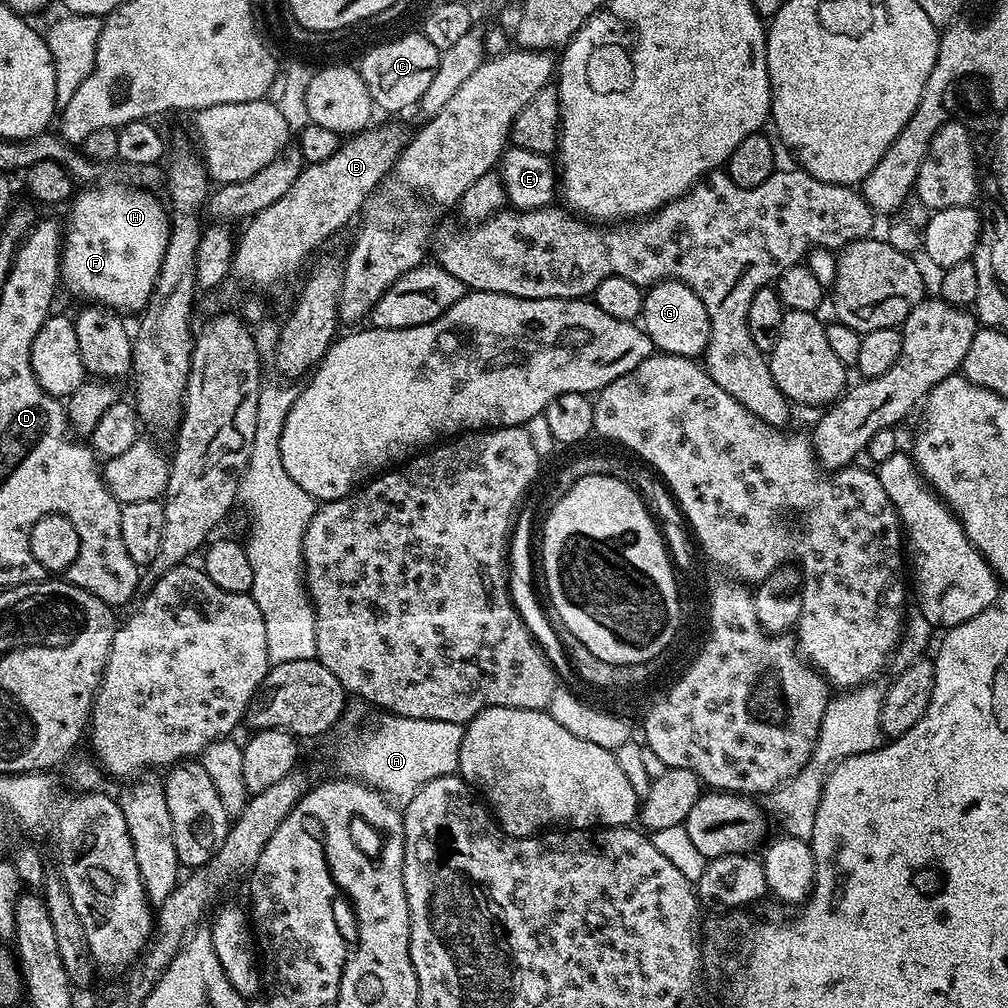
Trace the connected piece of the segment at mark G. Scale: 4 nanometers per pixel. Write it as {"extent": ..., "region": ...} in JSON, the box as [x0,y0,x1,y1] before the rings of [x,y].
{"extent":[639,278,710,357],"region":[[[665,278],[651,286],[652,289],[644,292],[639,319],[644,333],[652,339],[653,349],[675,356],[699,357],[708,347],[710,322],[706,306],[702,306],[698,294],[694,294],[694,290],[690,290],[690,286],[686,286],[681,280]]]}

